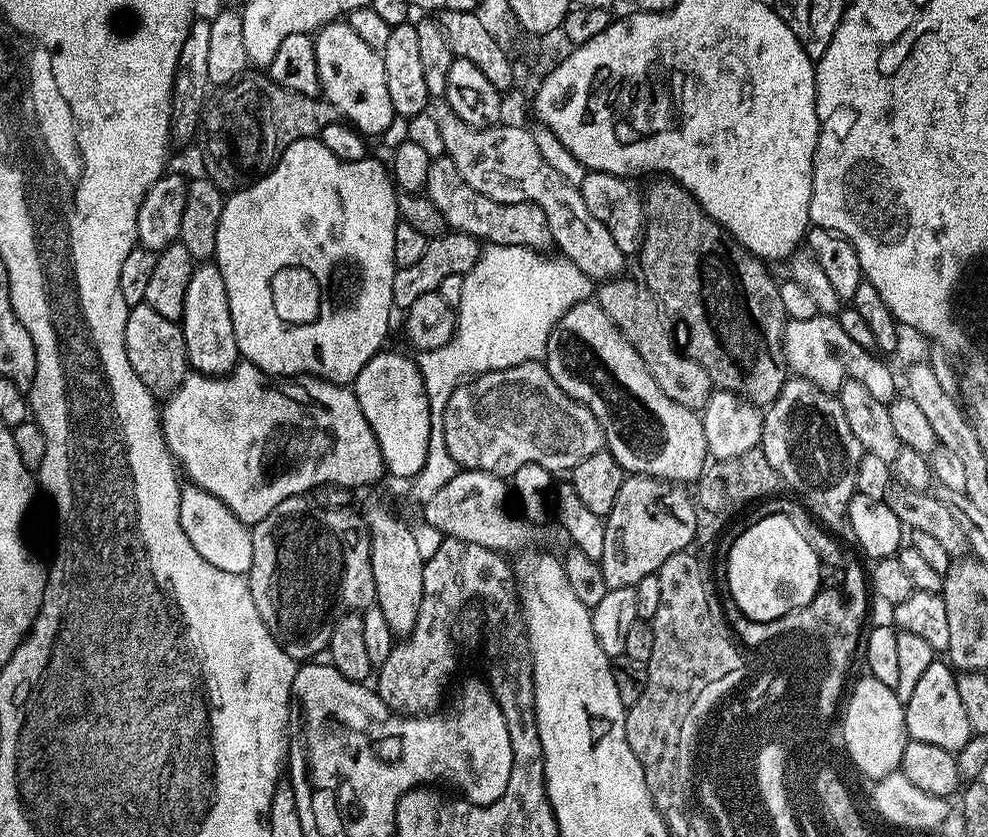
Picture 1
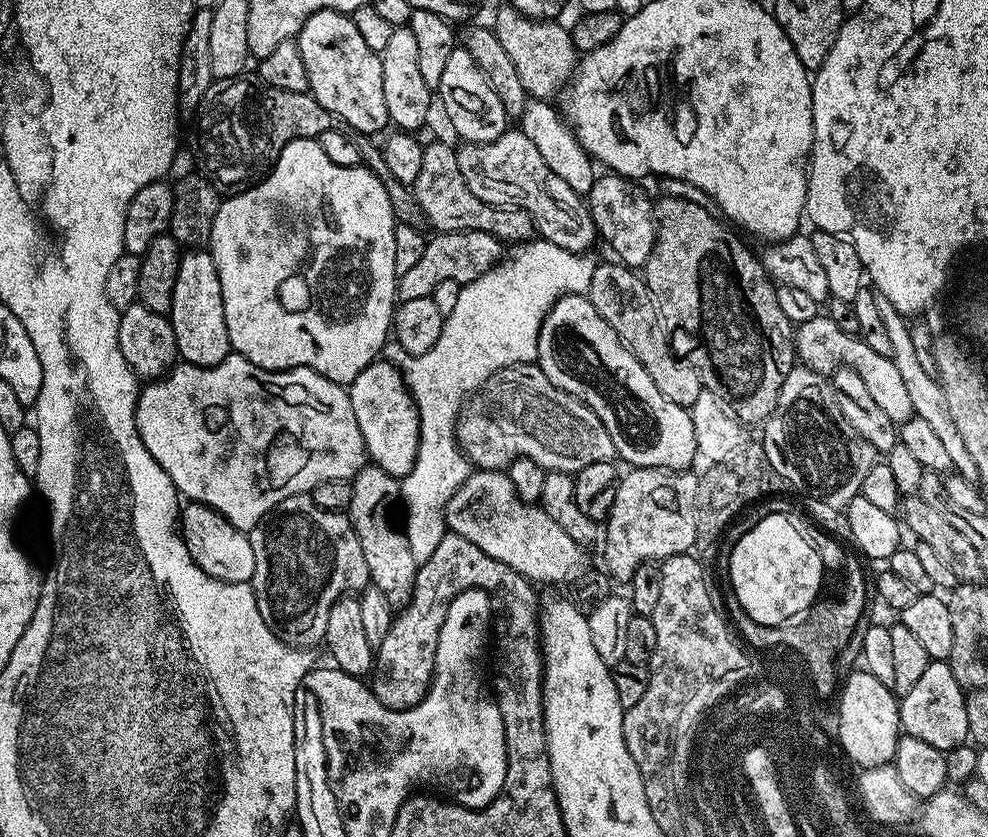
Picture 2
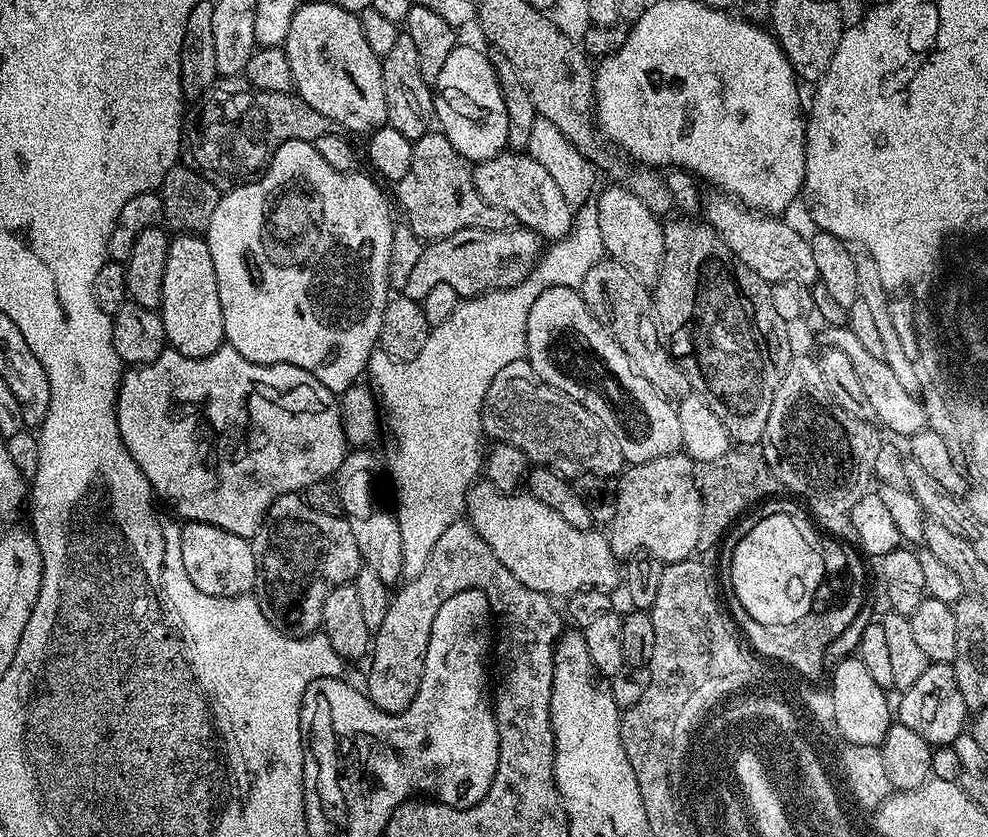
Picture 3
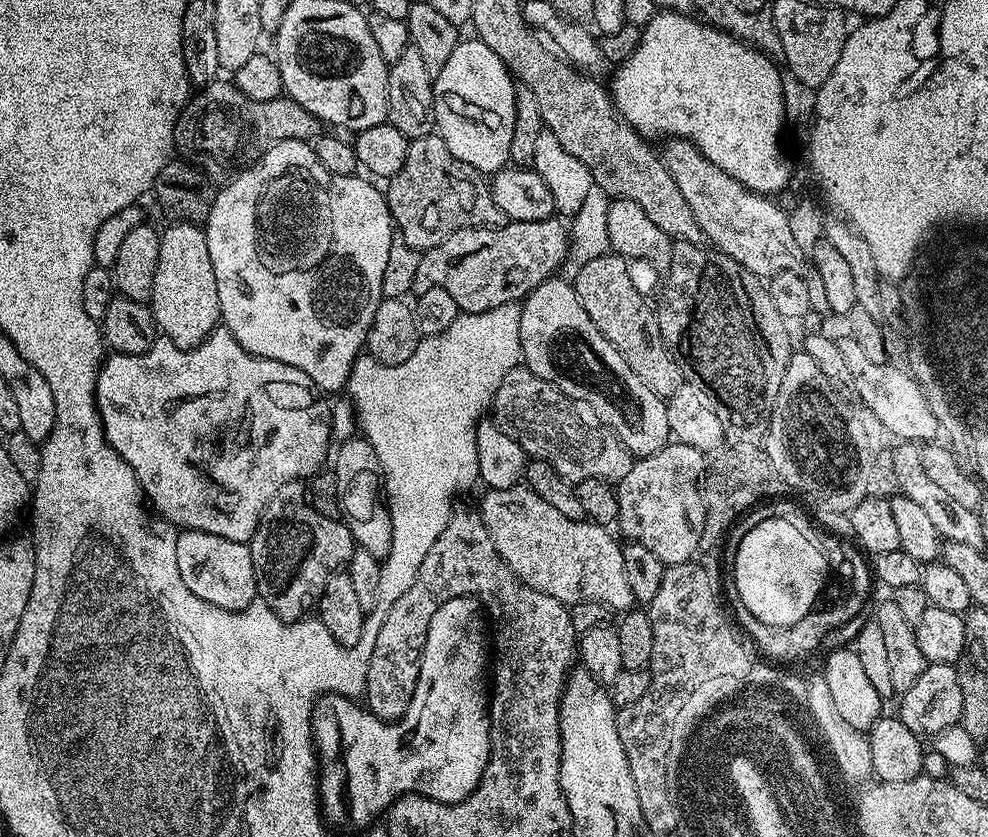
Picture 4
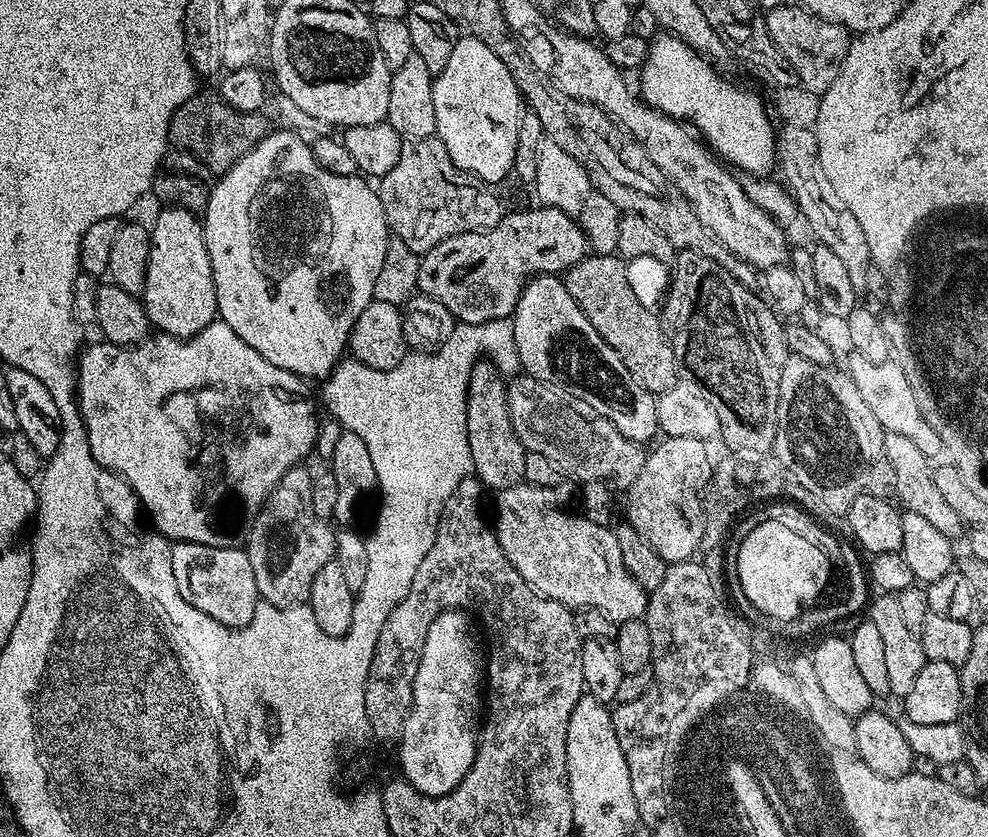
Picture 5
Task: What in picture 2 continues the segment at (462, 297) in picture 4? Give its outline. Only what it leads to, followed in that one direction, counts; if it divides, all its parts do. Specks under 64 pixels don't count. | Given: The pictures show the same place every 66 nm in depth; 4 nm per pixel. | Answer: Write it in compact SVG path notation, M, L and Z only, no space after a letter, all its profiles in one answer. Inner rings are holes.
M436 232L433 237L425 243L422 258L418 258L417 264L411 270L399 273L400 300L431 296L438 282L453 280L462 286L474 282L474 278L486 274L486 270L499 264L502 259L501 241L485 232Z

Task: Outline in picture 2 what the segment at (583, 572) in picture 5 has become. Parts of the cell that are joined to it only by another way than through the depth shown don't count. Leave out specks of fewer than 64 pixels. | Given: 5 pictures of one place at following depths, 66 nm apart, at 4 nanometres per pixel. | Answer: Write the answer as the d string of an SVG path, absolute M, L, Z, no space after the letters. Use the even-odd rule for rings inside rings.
M476 470L469 474L466 482L462 482L462 486L458 486L458 490L444 507L444 519L447 531L466 538L466 542L474 542L474 546L478 546L478 550L482 550L482 554L490 554L490 558L510 566L510 570L514 570L537 585L564 584L567 580L572 582L585 571L585 549L582 545L574 542L574 538L569 538L558 527L558 522L554 522L554 518L550 518L550 514L546 514L546 510L540 508L539 503L528 504L519 496L506 490L506 476L503 471Z

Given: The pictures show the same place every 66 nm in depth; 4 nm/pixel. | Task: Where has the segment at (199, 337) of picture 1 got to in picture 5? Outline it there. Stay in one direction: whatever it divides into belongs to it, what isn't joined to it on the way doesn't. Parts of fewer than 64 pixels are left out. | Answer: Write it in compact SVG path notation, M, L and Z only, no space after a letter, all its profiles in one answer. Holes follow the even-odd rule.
M164 206L159 209L156 221L150 224L150 258L146 266L146 286L142 293L142 303L148 323L157 333L166 336L177 336L179 340L189 340L212 320L217 319L216 291L214 274L210 266L210 254L206 250L206 238L201 217L184 208Z

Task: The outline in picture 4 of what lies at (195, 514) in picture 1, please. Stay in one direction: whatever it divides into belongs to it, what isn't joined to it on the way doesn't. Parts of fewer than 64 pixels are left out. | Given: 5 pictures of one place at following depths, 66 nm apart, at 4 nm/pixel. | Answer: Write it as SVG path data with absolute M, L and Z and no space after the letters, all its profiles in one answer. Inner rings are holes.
M181 531L176 538L178 550L178 574L186 582L190 594L198 594L202 602L210 602L222 610L240 612L257 599L256 575L252 561L252 549L242 542L230 542L205 532Z

